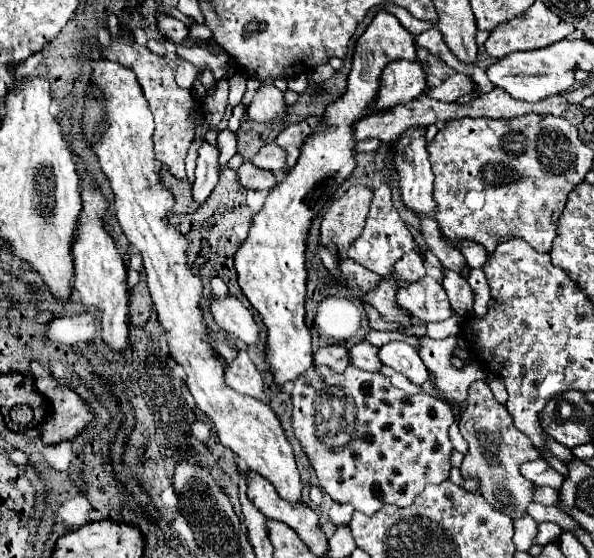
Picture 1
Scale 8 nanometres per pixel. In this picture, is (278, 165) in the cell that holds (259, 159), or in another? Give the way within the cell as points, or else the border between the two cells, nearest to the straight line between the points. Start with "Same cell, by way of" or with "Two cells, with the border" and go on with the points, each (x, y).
Same cell, by way of (269, 162)

